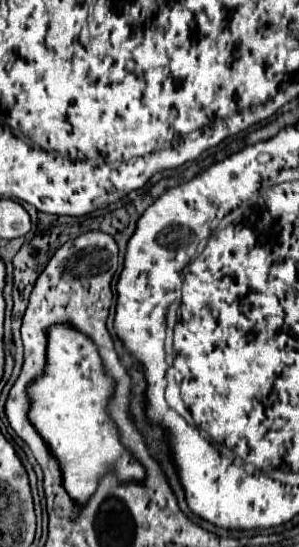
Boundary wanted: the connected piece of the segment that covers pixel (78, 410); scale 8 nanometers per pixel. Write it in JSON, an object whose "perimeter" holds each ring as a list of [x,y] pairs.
{"perimeter":[[[53,325],[51,327],[45,371],[29,387],[29,395],[31,395],[31,399],[29,399],[31,401],[29,419],[35,425],[35,429],[39,431],[39,435],[45,439],[45,443],[49,445],[51,453],[55,453],[55,457],[59,459],[61,473],[63,473],[63,485],[65,485],[67,493],[77,503],[83,503],[93,495],[93,491],[97,489],[99,477],[105,475],[109,469],[115,471],[121,481],[131,481],[131,479],[141,481],[145,477],[145,469],[121,445],[117,427],[105,411],[107,399],[113,393],[113,385],[115,383],[101,369],[101,359],[99,359],[99,353],[97,353],[95,345],[83,333],[75,331],[71,325]]]}

